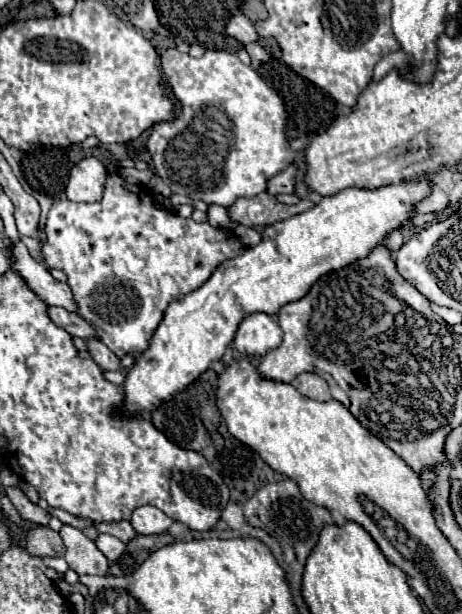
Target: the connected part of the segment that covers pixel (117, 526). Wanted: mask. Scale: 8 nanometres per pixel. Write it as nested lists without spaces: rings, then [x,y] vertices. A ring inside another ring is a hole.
[[[119,520],[119,522],[109,522],[109,524],[99,524],[97,526],[99,532],[107,532],[123,542],[129,542],[137,532],[133,530],[133,526],[127,522],[127,520]]]

